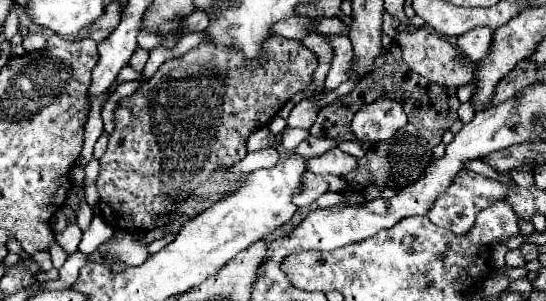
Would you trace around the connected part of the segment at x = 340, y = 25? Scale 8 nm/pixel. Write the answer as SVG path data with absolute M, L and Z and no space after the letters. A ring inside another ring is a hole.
M323 18L315 32L323 32L327 36L349 36L349 26L339 18Z

